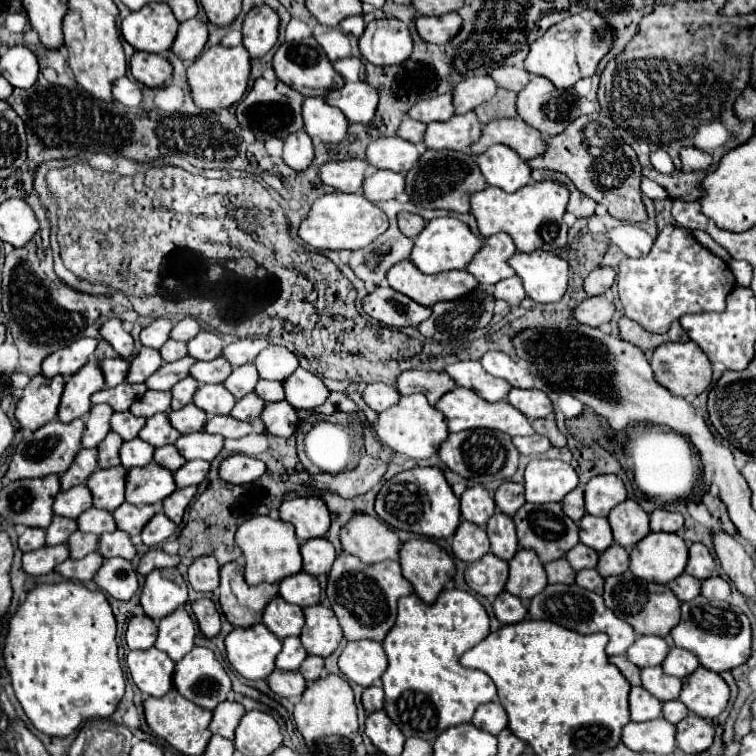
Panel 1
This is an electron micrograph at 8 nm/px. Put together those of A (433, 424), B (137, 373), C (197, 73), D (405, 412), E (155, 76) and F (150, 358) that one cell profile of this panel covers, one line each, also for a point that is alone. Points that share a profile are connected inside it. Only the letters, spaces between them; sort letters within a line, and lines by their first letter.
A D
B F
C
E

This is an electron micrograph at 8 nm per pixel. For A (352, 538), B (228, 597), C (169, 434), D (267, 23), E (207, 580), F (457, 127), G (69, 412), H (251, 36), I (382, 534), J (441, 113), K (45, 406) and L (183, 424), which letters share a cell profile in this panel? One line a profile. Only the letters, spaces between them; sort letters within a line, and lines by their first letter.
A I
B
C
D H
E
F
G
J
K
L

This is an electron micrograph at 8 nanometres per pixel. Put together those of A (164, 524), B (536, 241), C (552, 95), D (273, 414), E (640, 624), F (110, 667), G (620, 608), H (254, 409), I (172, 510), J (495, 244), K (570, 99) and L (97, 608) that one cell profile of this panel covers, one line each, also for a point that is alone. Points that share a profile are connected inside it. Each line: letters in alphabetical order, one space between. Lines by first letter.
A
B
C K
D
E G
F L
H
I
J

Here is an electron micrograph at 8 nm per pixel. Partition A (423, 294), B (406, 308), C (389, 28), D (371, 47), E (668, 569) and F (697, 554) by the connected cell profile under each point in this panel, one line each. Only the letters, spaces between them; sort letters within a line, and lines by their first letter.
A
B
C D
E
F

